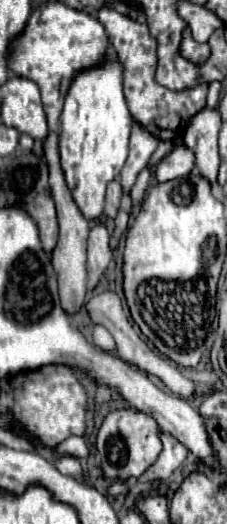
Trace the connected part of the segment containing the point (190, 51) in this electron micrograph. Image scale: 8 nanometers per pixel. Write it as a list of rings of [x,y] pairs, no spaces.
[[[190,30],[184,32],[184,38],[182,38],[182,56],[192,60],[192,62],[204,62],[210,54],[210,48],[206,44],[198,44],[192,40],[190,36]]]

